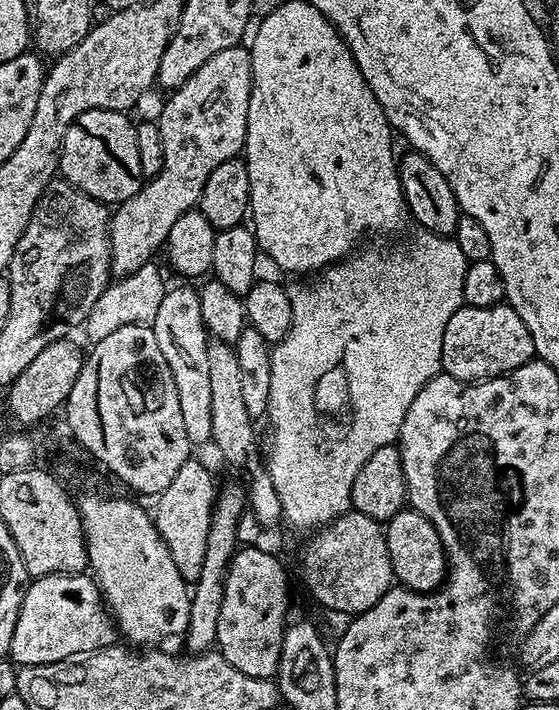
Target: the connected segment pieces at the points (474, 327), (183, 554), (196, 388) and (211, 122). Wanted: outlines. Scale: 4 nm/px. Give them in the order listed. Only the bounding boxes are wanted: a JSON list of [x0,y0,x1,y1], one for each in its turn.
[[440,302,535,382],[154,458,218,582],[150,287,212,446],[108,46,252,278]]

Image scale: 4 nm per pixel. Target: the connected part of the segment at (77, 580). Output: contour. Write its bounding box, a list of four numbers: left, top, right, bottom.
[8,575,118,666]

